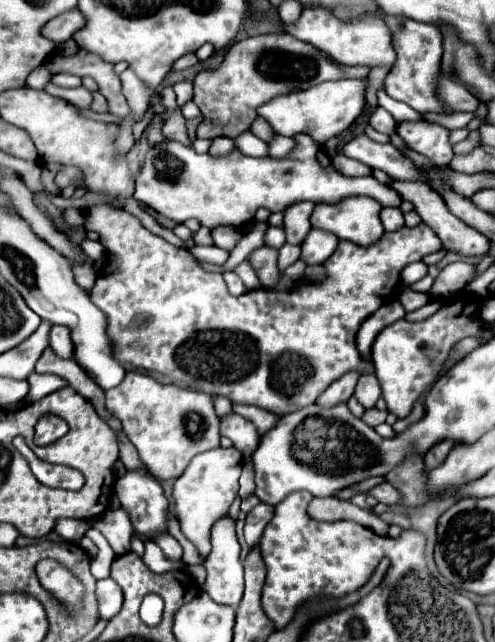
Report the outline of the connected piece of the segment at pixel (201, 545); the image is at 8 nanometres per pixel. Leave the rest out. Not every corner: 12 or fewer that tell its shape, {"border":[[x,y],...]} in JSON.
{"border":[[238,449],[196,455],[174,483],[182,533],[206,557],[238,497]]}

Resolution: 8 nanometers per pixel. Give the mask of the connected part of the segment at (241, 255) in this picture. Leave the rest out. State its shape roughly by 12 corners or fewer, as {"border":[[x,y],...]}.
{"border":[[256,223],[250,233],[242,237],[236,249],[230,251],[224,263],[232,271],[254,249],[264,245],[264,233],[268,225]]}

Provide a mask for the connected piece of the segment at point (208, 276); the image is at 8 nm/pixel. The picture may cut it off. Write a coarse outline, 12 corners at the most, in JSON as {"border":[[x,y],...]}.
{"border":[[112,205],[90,291],[126,371],[286,415],[374,373],[428,225],[234,297]]}

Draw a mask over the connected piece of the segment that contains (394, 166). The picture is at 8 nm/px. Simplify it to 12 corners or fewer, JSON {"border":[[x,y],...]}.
{"border":[[356,135],[342,155],[392,179],[426,181],[392,143]]}

